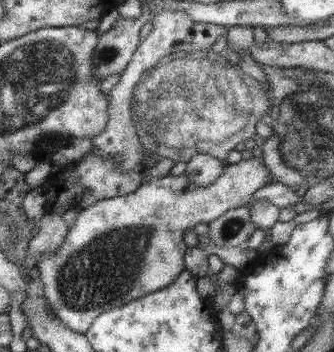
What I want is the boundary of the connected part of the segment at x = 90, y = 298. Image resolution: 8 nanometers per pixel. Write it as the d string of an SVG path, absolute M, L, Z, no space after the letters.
M253 157L247 161L240 160L237 164L226 164L219 177L206 187L191 183L184 173L175 177L168 173L147 179L131 194L101 199L86 208L79 208L75 220L67 227L59 249L42 254L32 263L37 267L38 278L43 284L47 306L71 331L83 334L92 319L100 313L165 287L184 270L187 246L183 242L183 231L195 227L197 223L207 224L231 208L241 207L269 181L268 176L271 174Z

